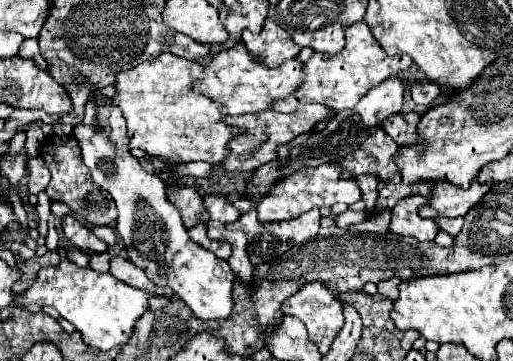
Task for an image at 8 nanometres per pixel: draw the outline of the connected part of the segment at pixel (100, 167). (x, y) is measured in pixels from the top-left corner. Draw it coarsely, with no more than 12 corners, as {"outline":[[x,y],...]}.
{"outline":[[91,89],[73,127],[117,205],[129,259],[197,319],[233,313],[235,273],[189,239],[163,181],[125,147],[125,117]]}

